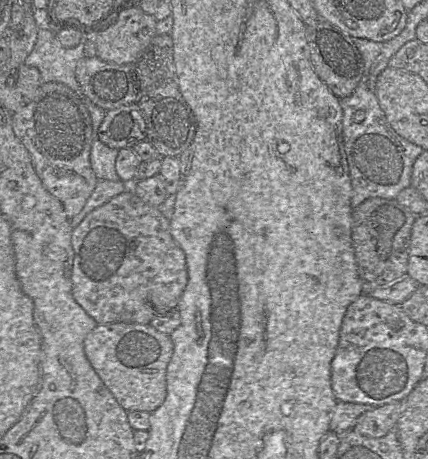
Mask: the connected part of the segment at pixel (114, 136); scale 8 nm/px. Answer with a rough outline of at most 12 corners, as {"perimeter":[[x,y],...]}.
{"perimeter":[[136,103],[106,111],[98,139],[120,150],[146,139]]}

